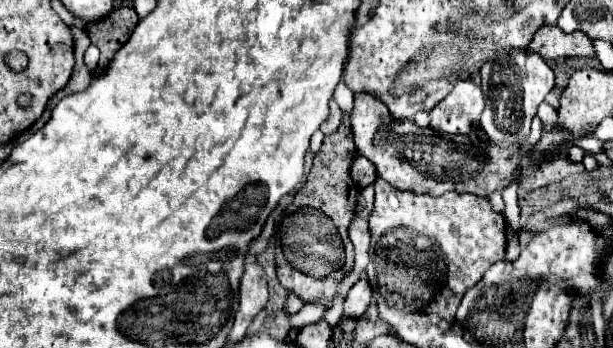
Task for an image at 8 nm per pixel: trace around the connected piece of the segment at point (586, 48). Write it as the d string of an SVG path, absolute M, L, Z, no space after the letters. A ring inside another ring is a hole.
M550 24L538 28L538 32L530 42L530 50L550 60L564 58L564 56L596 58L594 40L590 40L584 32L566 34L558 26L550 26Z

